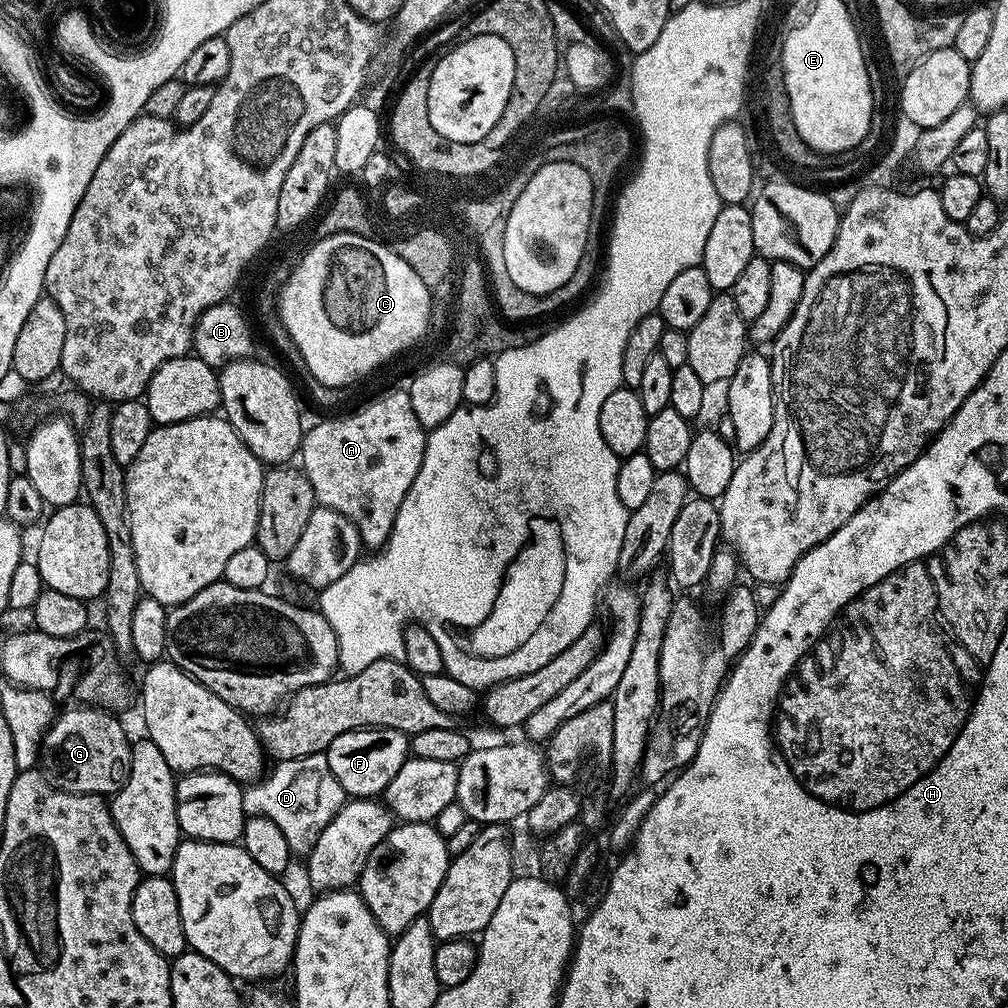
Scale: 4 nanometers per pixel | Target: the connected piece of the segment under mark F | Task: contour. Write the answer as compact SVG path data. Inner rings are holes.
M359 728L346 734L338 734L327 750L330 770L341 783L349 797L376 798L389 782L402 770L410 756L410 740L404 733L389 728Z

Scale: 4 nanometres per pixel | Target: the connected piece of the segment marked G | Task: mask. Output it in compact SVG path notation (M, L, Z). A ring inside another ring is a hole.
M87 707L63 709L57 715L40 744L38 764L48 781L64 792L115 794L128 781L132 744L111 711Z

